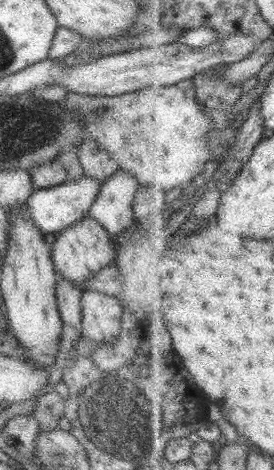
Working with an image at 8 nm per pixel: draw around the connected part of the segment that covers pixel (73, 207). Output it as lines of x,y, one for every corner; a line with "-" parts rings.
83,175
79,179
75,179
75,181
67,179
63,183
59,183
59,185
55,185
55,187
34,189
26,199
28,217
42,234
52,233
55,235
88,215
99,186
99,181

